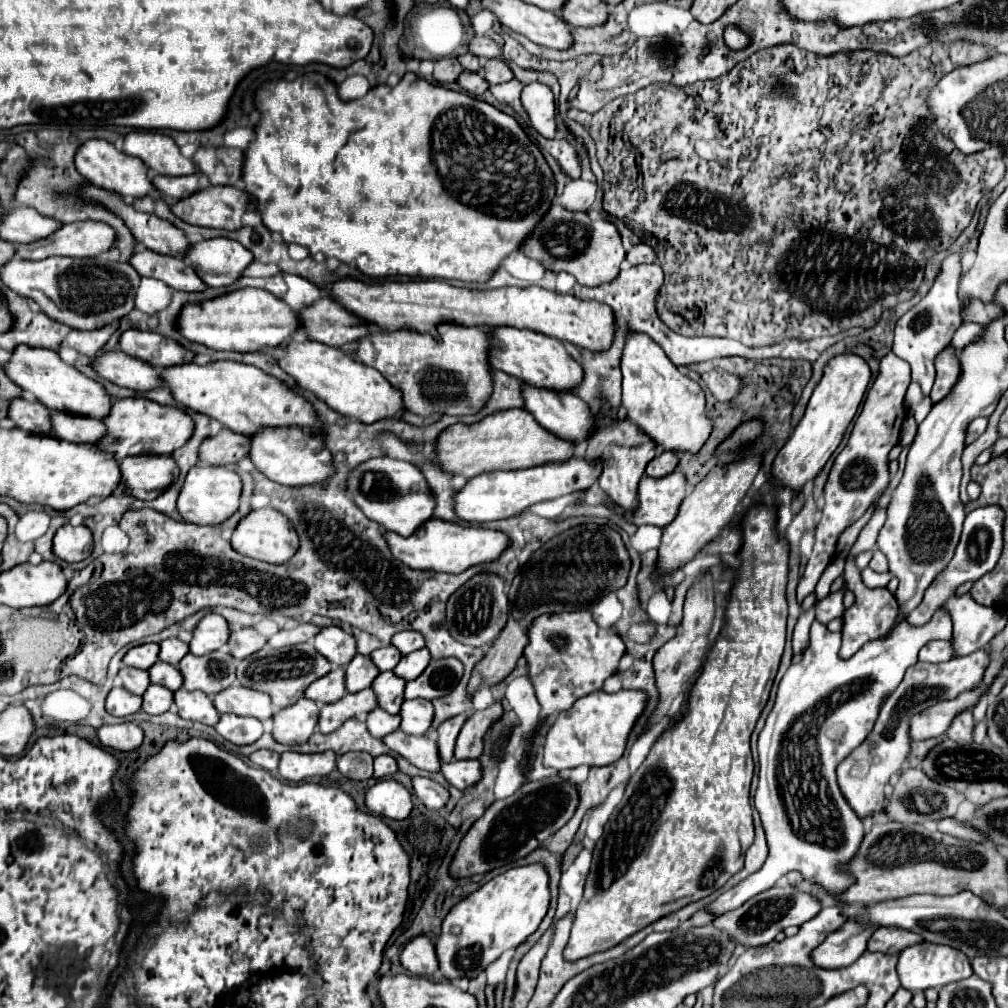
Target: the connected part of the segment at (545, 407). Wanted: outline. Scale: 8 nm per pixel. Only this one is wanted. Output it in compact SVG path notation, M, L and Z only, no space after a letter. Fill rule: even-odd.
M520 382L520 386L522 386L520 392L522 392L522 398L524 398L524 408L536 418L536 422L540 426L550 430L552 434L556 434L560 438L566 438L566 440L574 440L578 444L590 434L590 428L594 428L594 418L590 414L588 404L582 398L578 398L576 394L538 388L538 386L524 384L524 382Z

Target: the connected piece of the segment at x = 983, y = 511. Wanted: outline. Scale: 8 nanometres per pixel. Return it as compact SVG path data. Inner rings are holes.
M976 508L974 512L970 512L964 520L964 530L962 530L962 538L958 542L958 548L954 552L954 558L950 560L950 564L936 576L936 580L930 584L930 588L926 590L920 606L916 610L910 612L908 622L910 624L926 624L932 614L946 604L946 600L956 592L956 588L964 582L974 582L978 578L982 578L986 572L990 572L994 568L994 564L998 562L998 556L1002 552L1002 510L1000 508Z

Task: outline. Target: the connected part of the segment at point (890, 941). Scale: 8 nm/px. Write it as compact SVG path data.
M888 926L888 928L878 928L870 940L868 940L868 950L870 952L884 952L884 954L898 954L906 946L912 946L916 942L922 942L922 938L914 932L908 932L904 928Z

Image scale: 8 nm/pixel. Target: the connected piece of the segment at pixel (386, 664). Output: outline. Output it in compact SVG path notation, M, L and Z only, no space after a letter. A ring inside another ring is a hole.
M384 646L384 648L378 648L370 654L370 660L376 664L376 668L380 672L392 670L400 662L400 658L402 658L402 654L394 646Z

